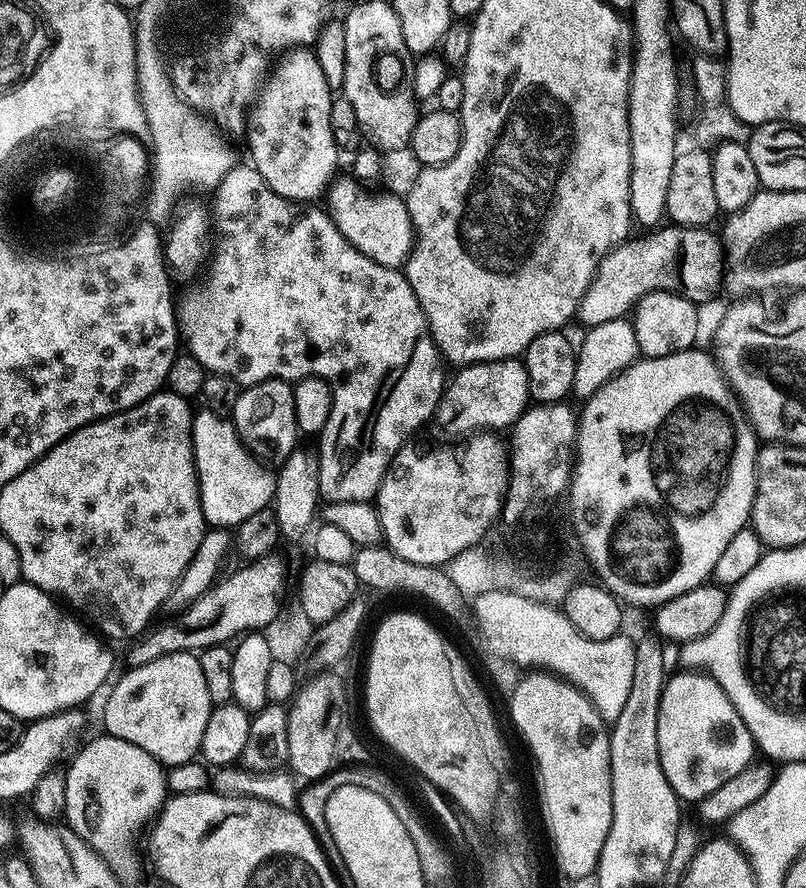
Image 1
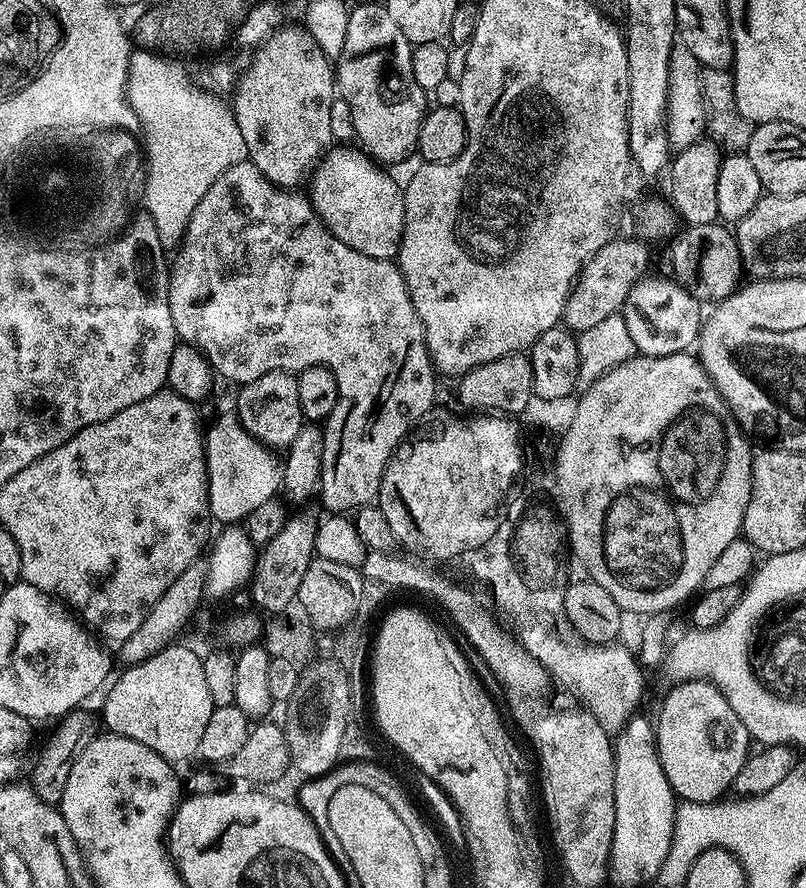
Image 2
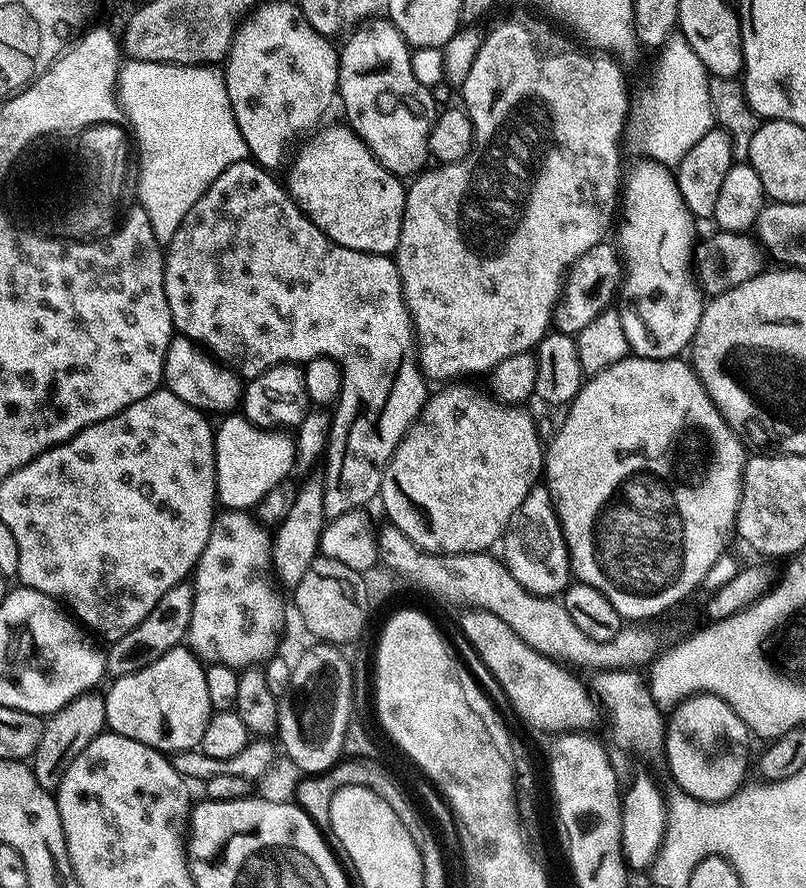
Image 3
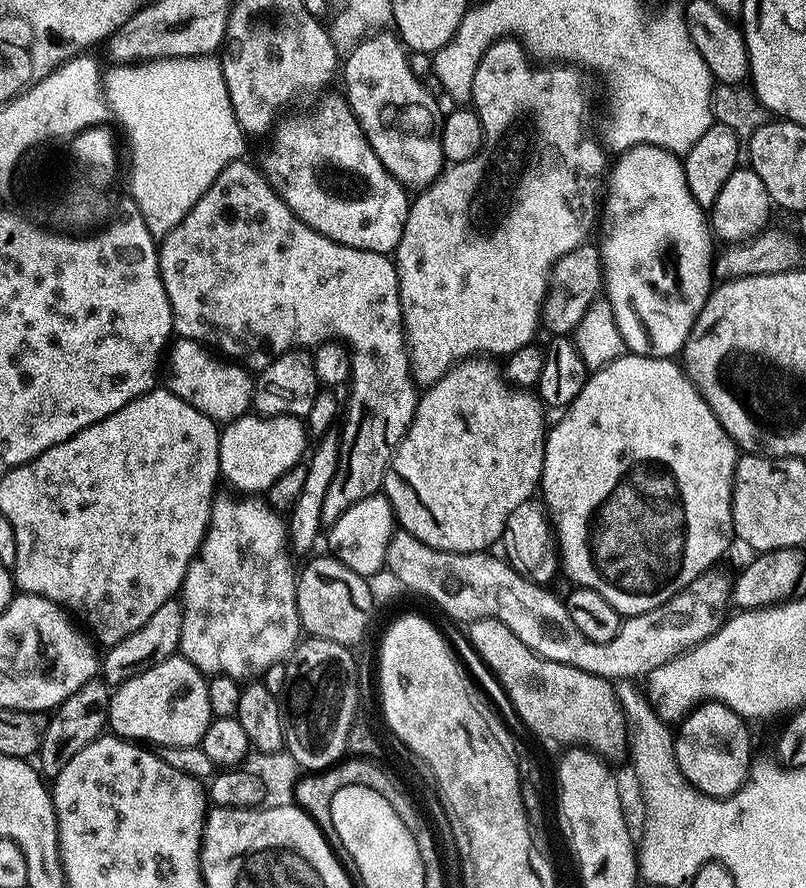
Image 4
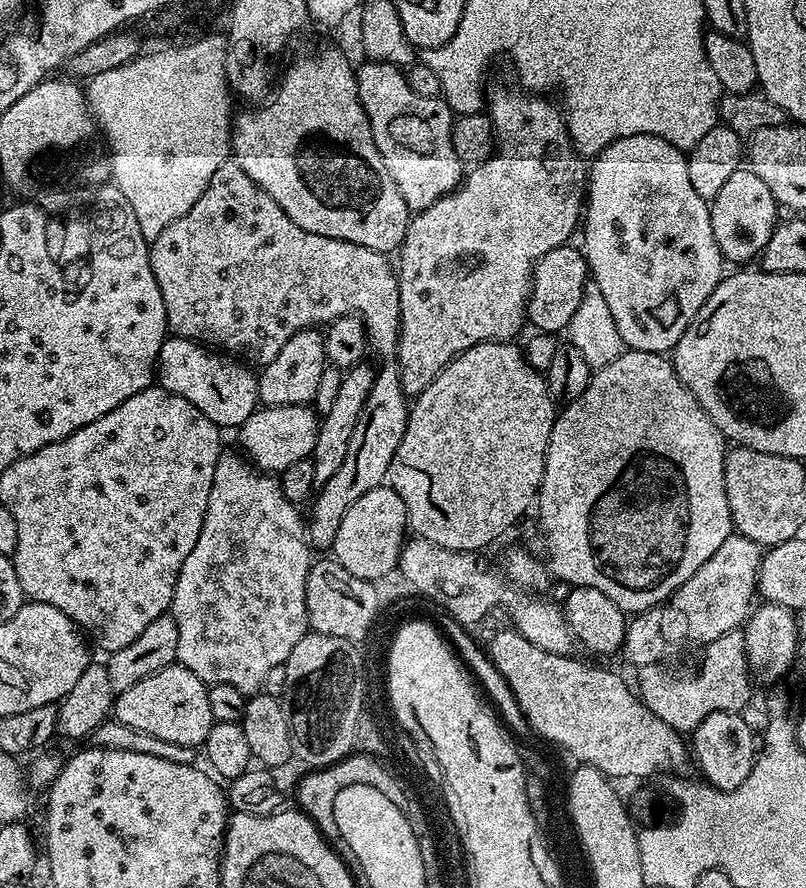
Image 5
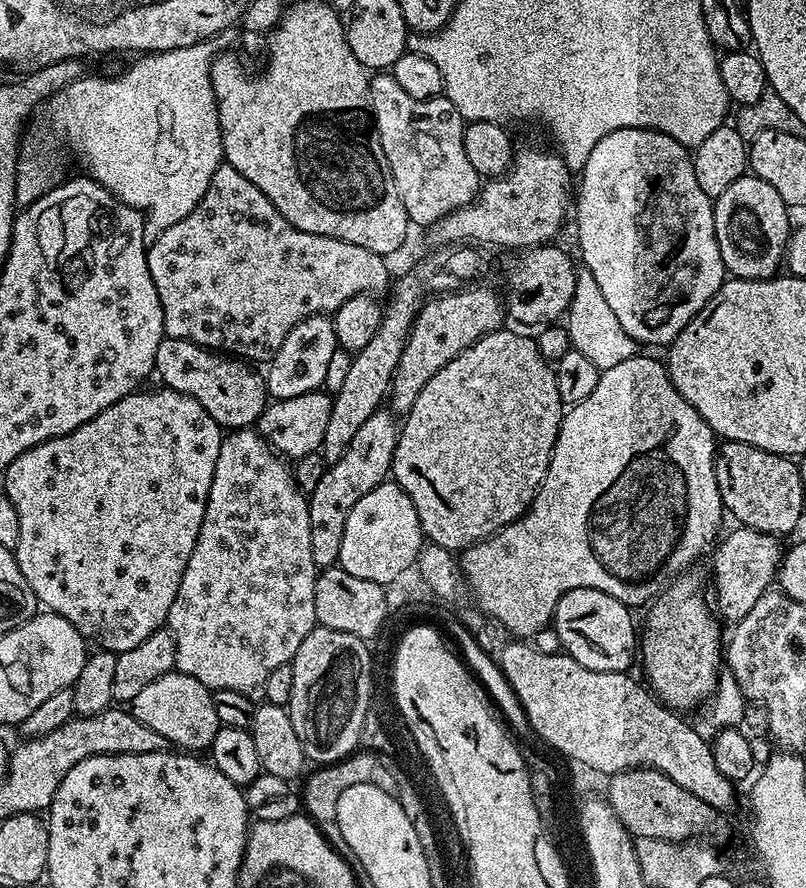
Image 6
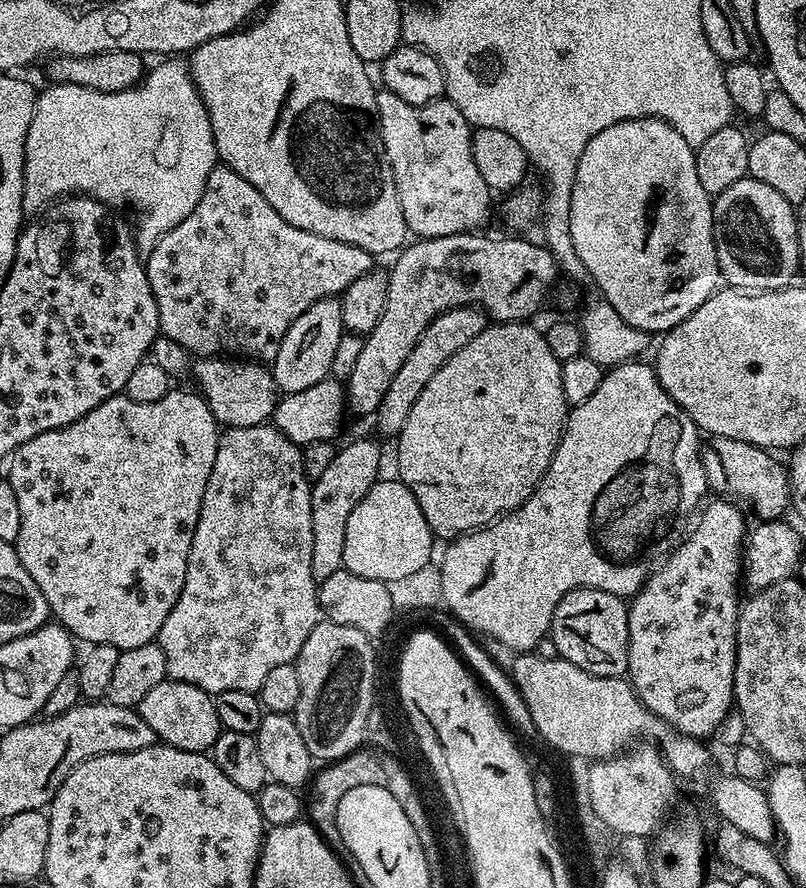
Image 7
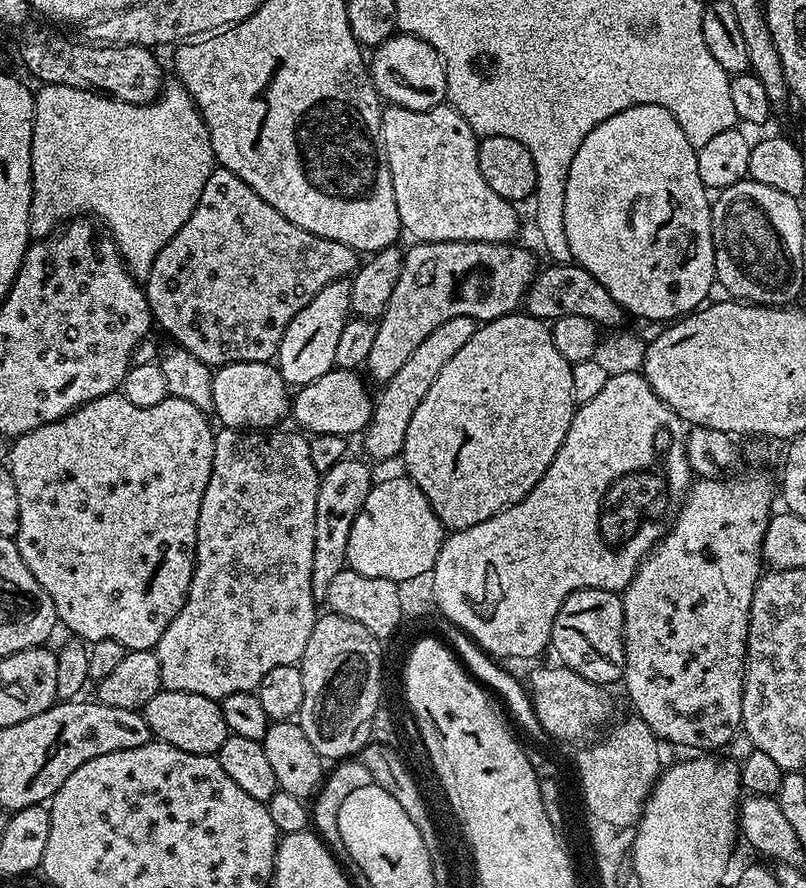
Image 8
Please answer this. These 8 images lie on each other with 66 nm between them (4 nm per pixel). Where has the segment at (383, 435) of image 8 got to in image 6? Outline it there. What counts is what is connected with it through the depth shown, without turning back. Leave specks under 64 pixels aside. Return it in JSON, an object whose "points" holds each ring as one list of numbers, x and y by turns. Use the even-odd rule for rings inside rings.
{"points":[[465,286,455,292,436,294,421,303,402,350,402,358,398,358,398,366,392,375,390,408,393,413,407,414,418,394,422,394,422,386,426,386,426,382,446,366,446,362,458,358,458,354,474,346,478,338,505,327,506,309,501,297,497,293,495,296,488,288,476,287]]}

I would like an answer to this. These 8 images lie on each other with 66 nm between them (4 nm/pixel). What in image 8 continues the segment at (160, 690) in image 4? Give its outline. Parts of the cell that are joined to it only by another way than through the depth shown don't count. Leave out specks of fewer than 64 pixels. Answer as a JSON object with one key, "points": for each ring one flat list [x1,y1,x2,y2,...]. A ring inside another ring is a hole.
{"points":[[161,690,154,694,154,698,150,698,150,702,146,702,142,715,159,743,178,746,178,750,186,750,186,754,215,756,230,734,219,703,202,694]]}

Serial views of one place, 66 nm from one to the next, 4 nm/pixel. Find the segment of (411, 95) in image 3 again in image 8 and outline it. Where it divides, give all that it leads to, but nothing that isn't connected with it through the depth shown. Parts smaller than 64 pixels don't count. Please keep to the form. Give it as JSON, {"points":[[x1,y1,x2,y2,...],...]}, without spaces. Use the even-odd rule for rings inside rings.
{"points":[[447,103,438,105,430,110,406,110,402,106,393,104,385,107,380,113,380,138,384,145,386,162,390,166,390,182,394,182,394,202,398,202,398,218,400,227,405,233,413,237,413,241,425,244,426,242,494,242,507,244,517,239,520,232,520,216,516,213,517,205,510,200,498,198,490,186,486,186,486,178,482,178,482,170,478,170,478,137,476,131,458,114,456,109]]}

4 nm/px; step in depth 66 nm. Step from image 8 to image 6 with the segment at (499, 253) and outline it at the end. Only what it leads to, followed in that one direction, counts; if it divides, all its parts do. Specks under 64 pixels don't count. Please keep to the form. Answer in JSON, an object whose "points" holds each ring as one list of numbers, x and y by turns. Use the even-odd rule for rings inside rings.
{"points":[[461,242,440,246,429,256,424,256,417,262,400,281,391,285,387,293,386,303,382,308,378,334,370,338,370,346,362,346,360,352,355,353,350,362,350,370,342,385,332,396,332,409,330,418,326,422,326,438,322,442,320,451,324,453,325,465,336,464,342,454,346,454,346,446,354,439,354,434,362,430,366,418,370,414,381,411,383,402,389,395,392,386,392,375,398,366,398,358,402,358,402,350,408,341,414,318,420,312,420,305,426,294,443,294,455,292,465,286,471,285,476,276,476,263,480,256,471,243],[552,242,537,244,535,248,526,248,513,255,516,257,508,268,508,277,504,280,502,291,502,303,509,321,547,326,557,323,567,313,570,298,574,298,576,264,556,246]]}

